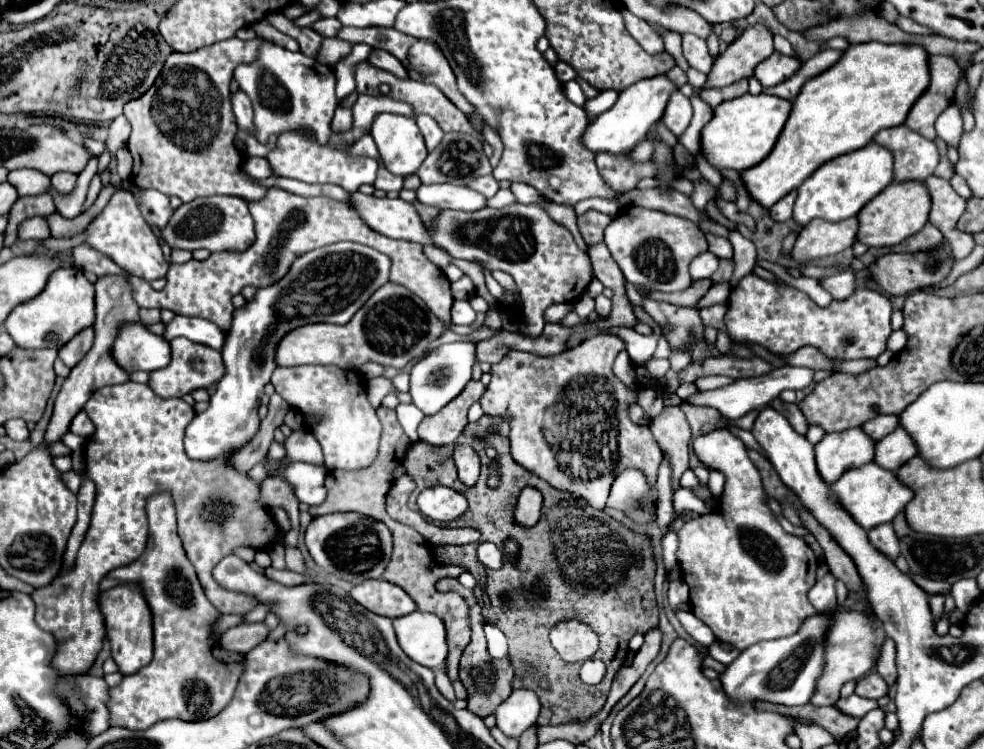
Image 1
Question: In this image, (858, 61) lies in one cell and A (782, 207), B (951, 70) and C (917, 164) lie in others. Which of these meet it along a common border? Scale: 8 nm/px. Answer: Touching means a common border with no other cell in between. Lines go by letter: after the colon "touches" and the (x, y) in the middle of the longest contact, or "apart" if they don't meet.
A: touches (781, 198)
B: touches (923, 91)
C: touches (885, 128)

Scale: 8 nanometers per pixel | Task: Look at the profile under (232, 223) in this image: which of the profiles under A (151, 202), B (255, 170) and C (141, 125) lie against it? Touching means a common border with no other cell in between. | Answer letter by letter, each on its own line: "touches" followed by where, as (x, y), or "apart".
A: touches (169, 220)
B: apart
C: touches (217, 195)

